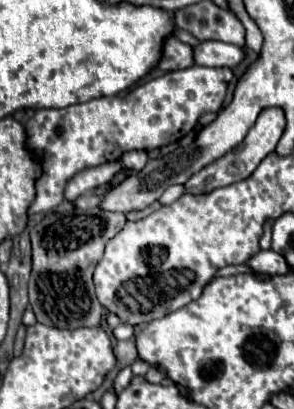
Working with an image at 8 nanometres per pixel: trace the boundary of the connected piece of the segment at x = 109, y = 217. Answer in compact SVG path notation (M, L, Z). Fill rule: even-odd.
M75 209L71 213L51 211L29 229L33 267L29 277L31 309L39 323L57 329L79 329L101 325L103 307L95 297L93 271L103 257L107 239L115 237L127 219L125 213L101 209Z

